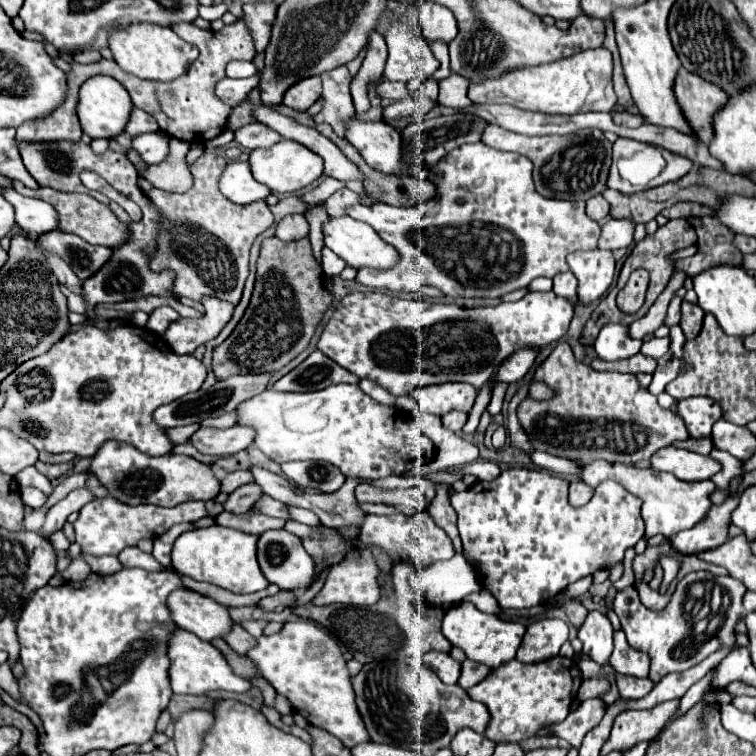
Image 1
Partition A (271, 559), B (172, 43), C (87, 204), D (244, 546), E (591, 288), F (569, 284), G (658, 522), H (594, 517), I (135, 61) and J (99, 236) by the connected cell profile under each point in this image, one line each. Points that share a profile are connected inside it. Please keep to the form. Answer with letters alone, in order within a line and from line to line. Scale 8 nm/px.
A
B I
C J
D
E
F
G
H

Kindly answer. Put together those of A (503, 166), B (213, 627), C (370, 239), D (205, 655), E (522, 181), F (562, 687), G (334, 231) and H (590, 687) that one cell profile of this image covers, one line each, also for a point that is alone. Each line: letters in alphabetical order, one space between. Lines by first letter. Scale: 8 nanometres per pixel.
A E
B
C G
D
F
H

